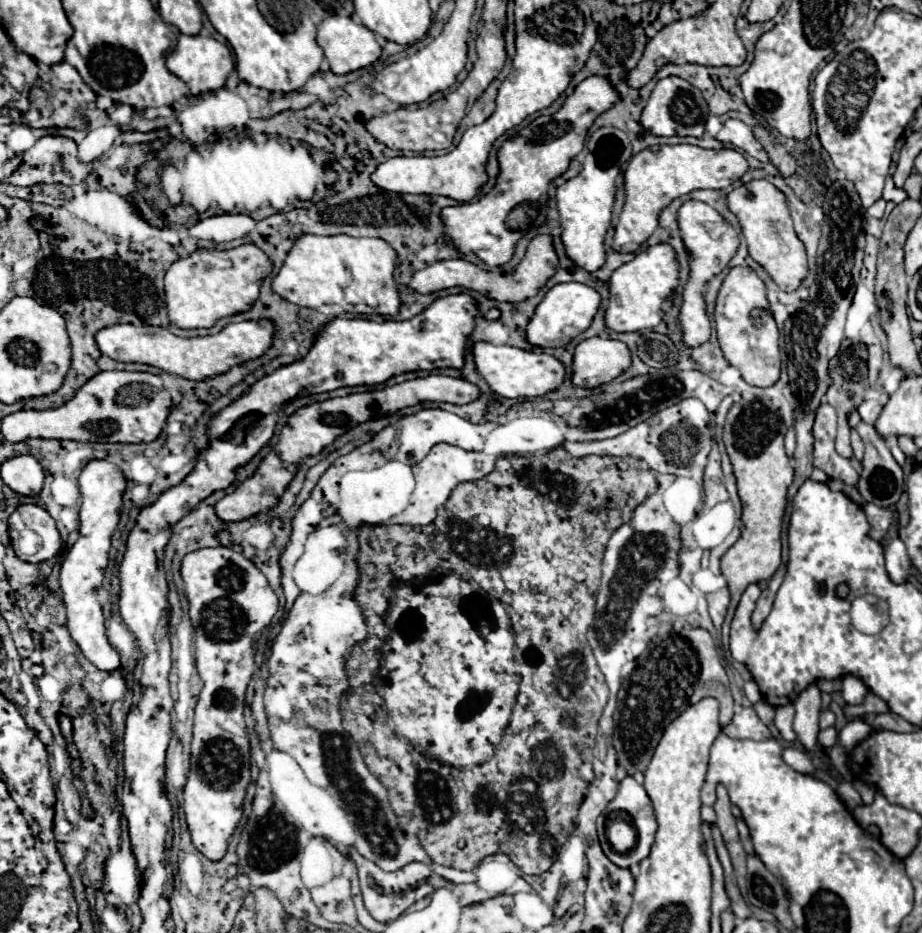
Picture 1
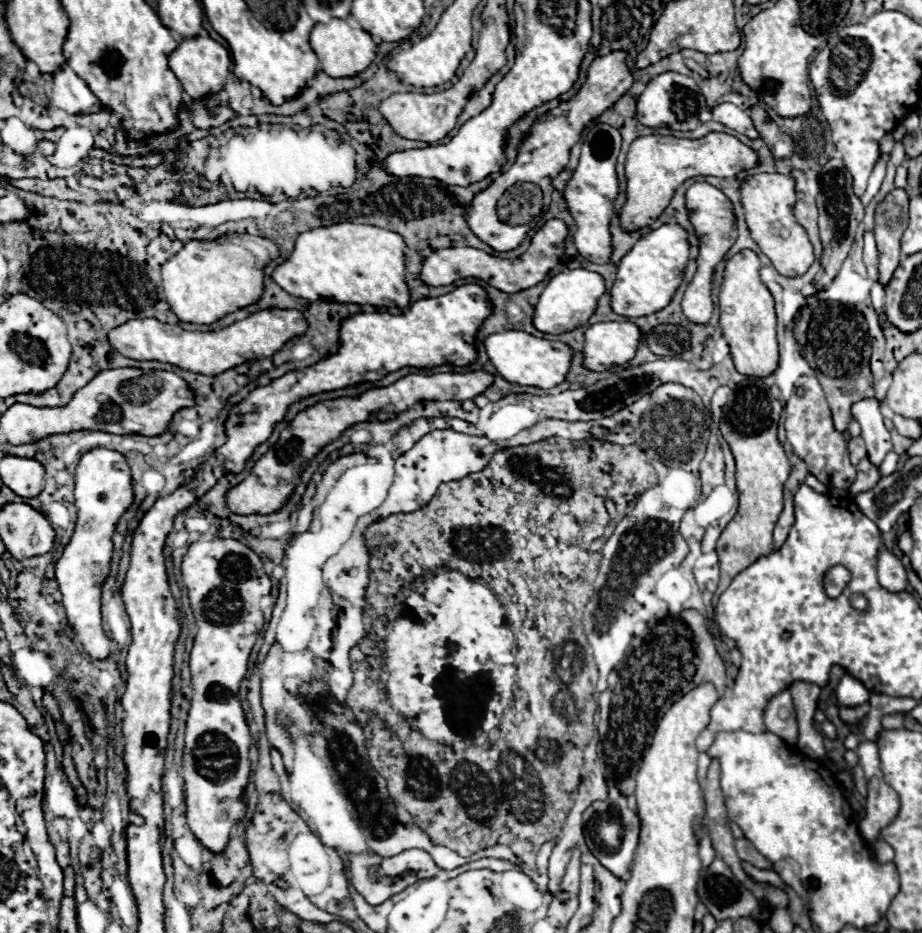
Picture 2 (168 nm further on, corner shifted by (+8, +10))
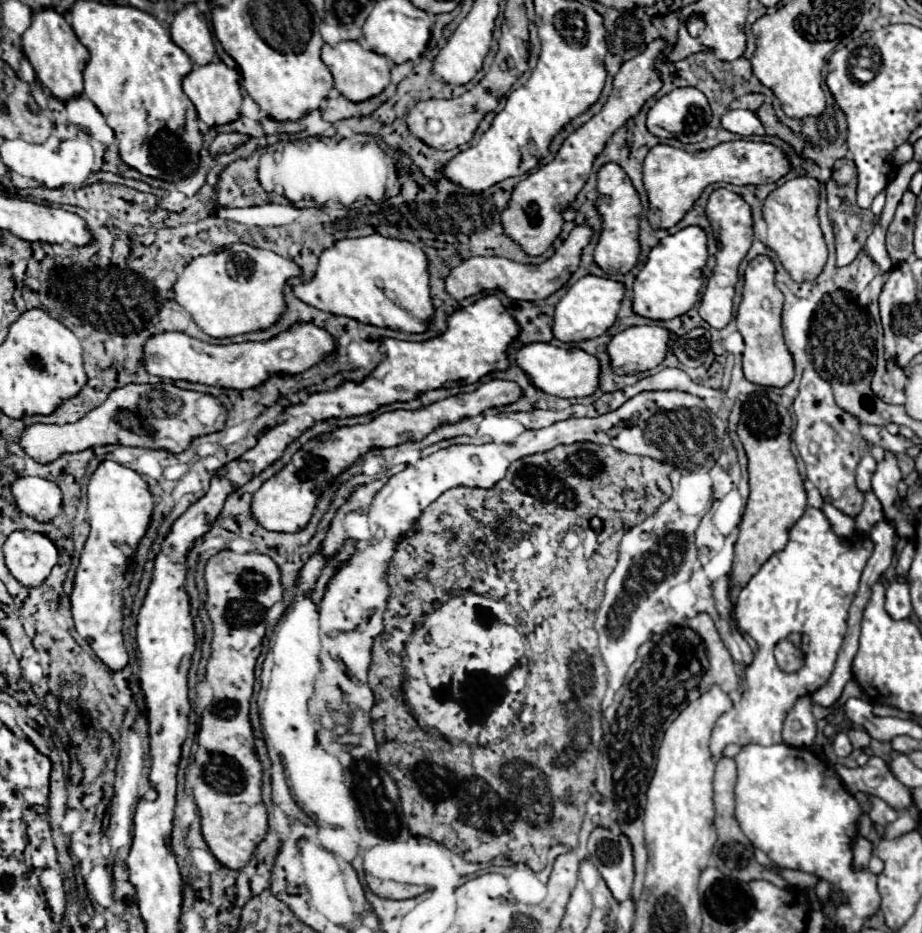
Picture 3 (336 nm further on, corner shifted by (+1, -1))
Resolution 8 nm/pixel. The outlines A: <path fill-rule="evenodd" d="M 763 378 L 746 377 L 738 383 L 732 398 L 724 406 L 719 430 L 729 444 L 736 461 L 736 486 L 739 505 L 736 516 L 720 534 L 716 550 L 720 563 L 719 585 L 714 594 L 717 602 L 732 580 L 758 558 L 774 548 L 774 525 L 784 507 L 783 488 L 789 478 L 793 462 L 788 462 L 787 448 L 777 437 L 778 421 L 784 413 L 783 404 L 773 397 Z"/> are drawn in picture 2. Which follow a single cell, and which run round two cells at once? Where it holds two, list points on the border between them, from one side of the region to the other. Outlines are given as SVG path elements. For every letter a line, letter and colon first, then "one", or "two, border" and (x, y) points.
A: one

